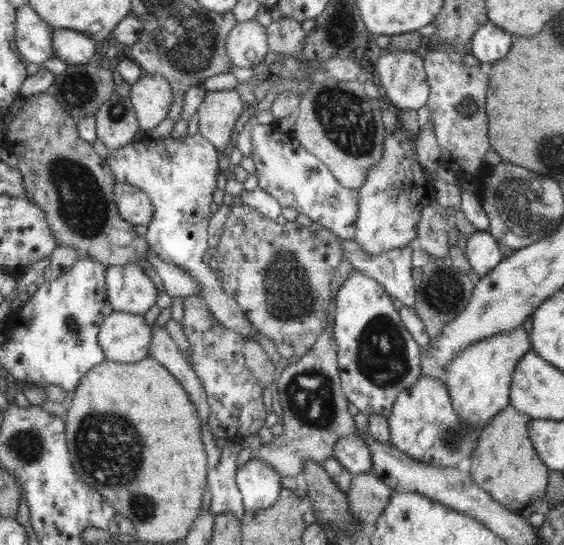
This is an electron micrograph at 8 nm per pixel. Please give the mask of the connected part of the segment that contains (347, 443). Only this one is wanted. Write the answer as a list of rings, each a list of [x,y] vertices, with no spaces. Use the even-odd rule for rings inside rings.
[[[354,433],[337,439],[333,455],[350,473],[372,472],[373,461],[367,443]]]

